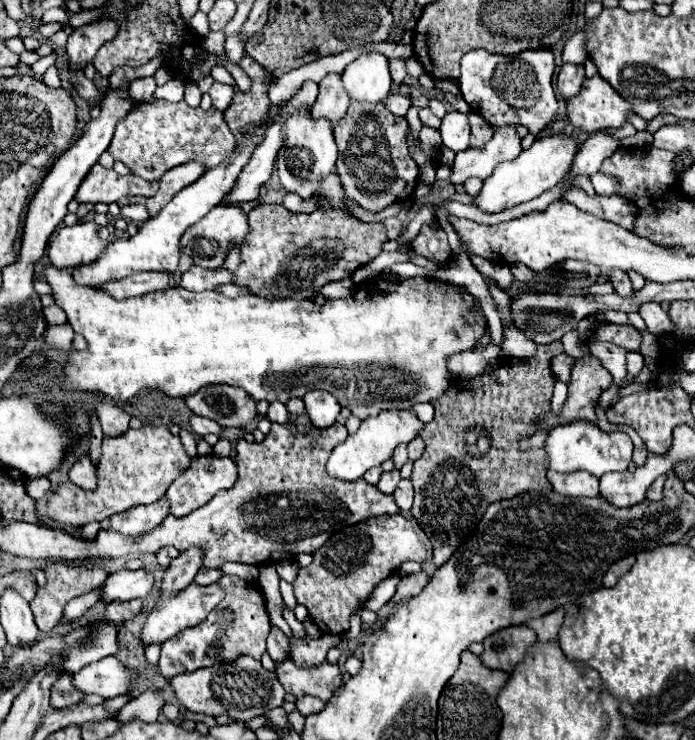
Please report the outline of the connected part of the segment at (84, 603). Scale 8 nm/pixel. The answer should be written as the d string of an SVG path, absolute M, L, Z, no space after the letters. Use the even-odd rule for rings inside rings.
M104 585L92 589L90 593L86 593L86 595L82 595L82 597L76 597L72 603L68 603L66 609L64 609L66 613L64 613L62 623L70 623L70 621L80 619L94 603L98 603L98 601L100 601L100 589L102 589L102 587L104 587Z

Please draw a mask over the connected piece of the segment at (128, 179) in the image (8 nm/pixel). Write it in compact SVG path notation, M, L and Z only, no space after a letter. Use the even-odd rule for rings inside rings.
M96 163L88 177L80 183L80 191L76 193L78 203L114 203L120 197L152 197L158 191L160 183L156 181L144 181L136 175L118 175L114 169L104 169L100 163Z

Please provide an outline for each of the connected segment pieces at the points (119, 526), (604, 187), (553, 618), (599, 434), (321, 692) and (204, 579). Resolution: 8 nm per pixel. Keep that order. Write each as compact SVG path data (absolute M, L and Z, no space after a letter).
M162 497L152 505L136 505L124 513L118 513L116 517L110 517L110 527L122 535L138 535L156 529L156 525L160 525L168 513L168 497Z
M594 173L590 179L592 179L592 185L594 185L596 193L600 193L600 195L614 195L616 193L618 181L614 177L604 175L604 173Z
M556 609L556 613L548 613L548 617L528 621L528 627L534 629L539 641L552 641L558 637L558 629L564 621L564 609Z
M576 421L576 425L560 425L560 429L552 429L546 441L548 453L548 469L570 473L584 469L596 477L602 477L608 471L626 471L632 459L632 441L624 431L606 433L598 425L588 425L588 421Z
M286 657L286 661L274 665L286 693L292 693L296 697L314 695L322 701L330 701L334 691L342 685L340 667L328 661L314 667L298 667L294 661L290 661L290 657Z
M202 567L200 571L198 571L198 575L196 575L196 583L198 585L210 585L210 583L216 583L220 577L222 577L224 573L220 571L220 569L206 569L206 567Z

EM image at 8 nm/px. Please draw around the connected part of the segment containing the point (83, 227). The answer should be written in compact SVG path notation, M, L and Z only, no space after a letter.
M80 221L74 227L64 225L54 233L48 245L50 263L58 269L90 265L106 249L108 237L108 229L96 225L94 221Z

